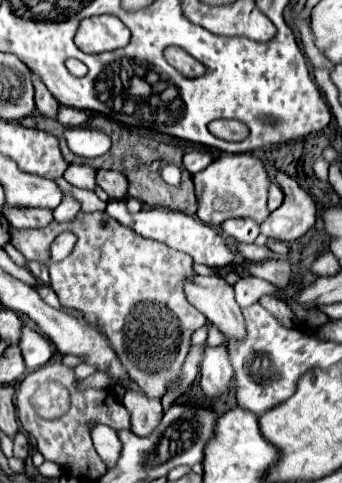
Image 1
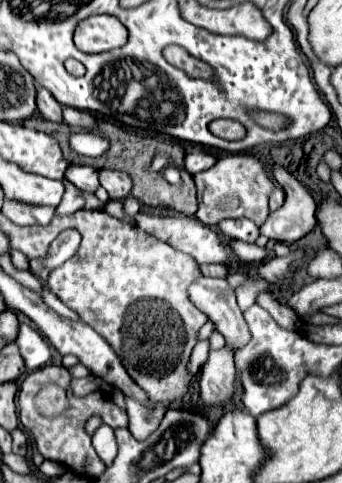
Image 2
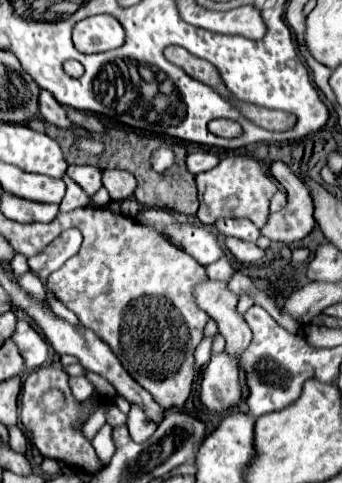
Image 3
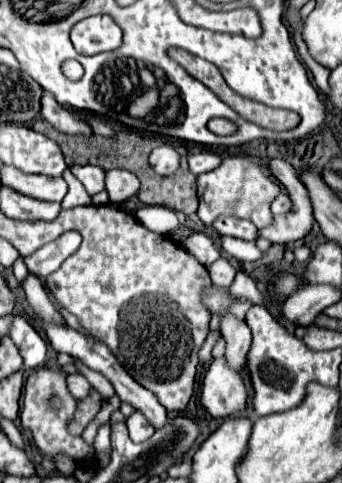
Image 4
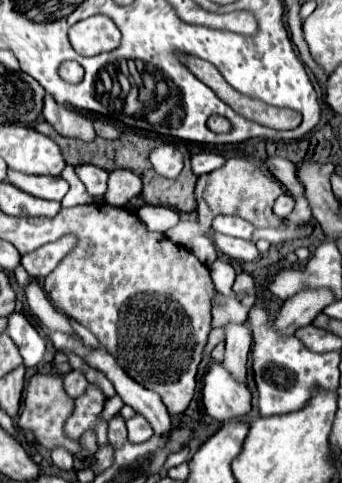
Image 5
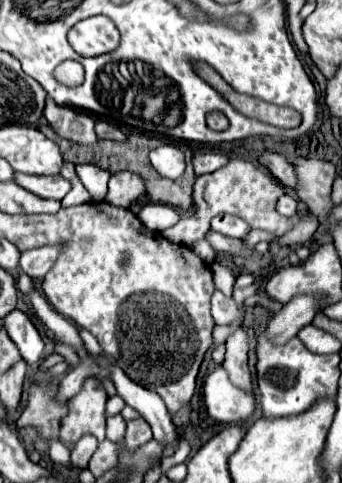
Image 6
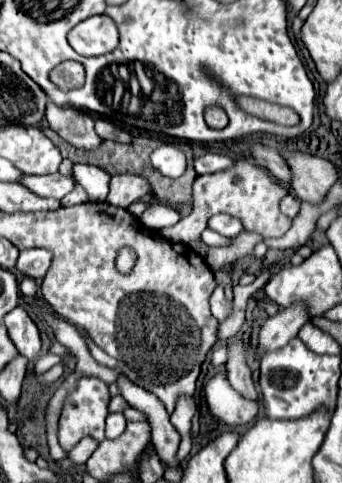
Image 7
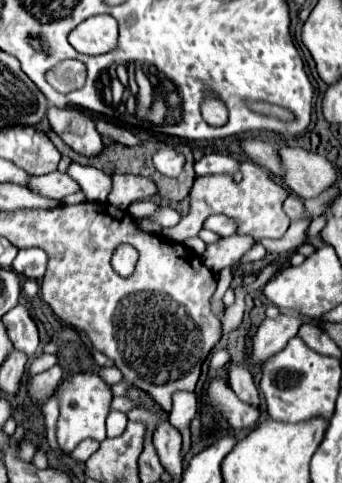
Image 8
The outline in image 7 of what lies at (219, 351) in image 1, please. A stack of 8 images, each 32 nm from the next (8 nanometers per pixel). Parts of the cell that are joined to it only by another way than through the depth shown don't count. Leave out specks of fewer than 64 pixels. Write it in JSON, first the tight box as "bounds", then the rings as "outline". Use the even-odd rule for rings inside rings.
{"bounds":[206,372,258,426],"outline":[[[218,372],[210,378],[206,384],[206,400],[210,406],[210,412],[224,420],[228,426],[244,426],[254,422],[258,414],[258,404],[244,400],[230,384],[224,372]]]}

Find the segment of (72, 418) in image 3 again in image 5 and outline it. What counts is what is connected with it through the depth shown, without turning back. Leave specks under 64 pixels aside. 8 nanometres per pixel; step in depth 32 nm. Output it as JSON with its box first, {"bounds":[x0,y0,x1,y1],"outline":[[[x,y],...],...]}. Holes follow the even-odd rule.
{"bounds":[18,374,80,452],"outline":[[[36,374],[32,376],[30,384],[28,384],[28,392],[26,392],[26,406],[18,418],[18,426],[28,426],[38,442],[52,450],[54,446],[64,446],[68,452],[78,452],[80,446],[78,442],[70,440],[64,436],[64,420],[72,414],[72,398],[68,398],[64,394],[64,388],[62,388],[62,378],[56,376],[56,374]]]}

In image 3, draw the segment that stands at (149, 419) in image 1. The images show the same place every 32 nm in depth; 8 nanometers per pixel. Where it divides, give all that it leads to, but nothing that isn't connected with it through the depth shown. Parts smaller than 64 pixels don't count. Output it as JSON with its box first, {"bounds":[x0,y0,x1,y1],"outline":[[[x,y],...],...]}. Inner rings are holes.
{"bounds":[126,406,156,442],"outline":[[[132,406],[132,410],[130,410],[126,426],[128,426],[130,436],[132,436],[134,442],[144,442],[144,440],[148,440],[148,438],[154,434],[154,430],[156,430],[156,424],[152,424],[152,422],[144,416],[144,412],[142,412],[140,408],[136,408],[136,406]]]}

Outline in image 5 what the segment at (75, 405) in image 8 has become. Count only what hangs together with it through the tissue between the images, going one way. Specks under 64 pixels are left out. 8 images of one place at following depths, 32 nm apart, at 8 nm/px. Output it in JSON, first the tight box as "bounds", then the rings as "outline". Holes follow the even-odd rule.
{"bounds":[64,384,108,444],"outline":[[[88,384],[86,392],[78,398],[74,398],[74,410],[64,422],[64,434],[66,438],[80,438],[86,430],[92,430],[98,438],[98,444],[106,444],[106,432],[108,424],[100,418],[102,408],[104,408],[104,392],[96,384]]]}

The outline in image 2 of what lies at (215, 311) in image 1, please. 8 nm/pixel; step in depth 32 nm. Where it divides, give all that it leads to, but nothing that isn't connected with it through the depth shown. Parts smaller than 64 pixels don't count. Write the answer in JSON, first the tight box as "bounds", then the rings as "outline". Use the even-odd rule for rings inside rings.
{"bounds":[190,278,250,352],"outline":[[[200,278],[190,288],[192,302],[200,308],[214,324],[216,330],[226,338],[226,348],[236,352],[250,340],[248,324],[236,304],[236,294],[226,280]]]}

